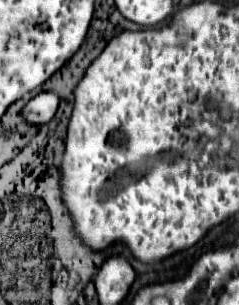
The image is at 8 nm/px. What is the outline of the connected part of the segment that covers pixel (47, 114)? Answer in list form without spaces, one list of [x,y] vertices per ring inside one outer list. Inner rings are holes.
[[[40,92],[36,98],[32,98],[24,108],[24,118],[32,124],[44,124],[50,122],[58,110],[60,96],[56,92]]]

